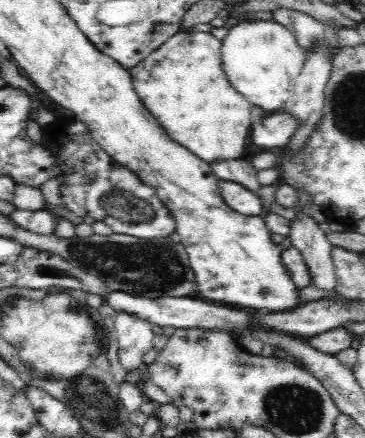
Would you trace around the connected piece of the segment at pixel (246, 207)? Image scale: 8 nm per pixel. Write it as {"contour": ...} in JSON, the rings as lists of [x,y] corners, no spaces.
{"contour":[[[218,180],[222,200],[233,210],[244,216],[261,215],[261,200],[242,184],[230,180]]]}

